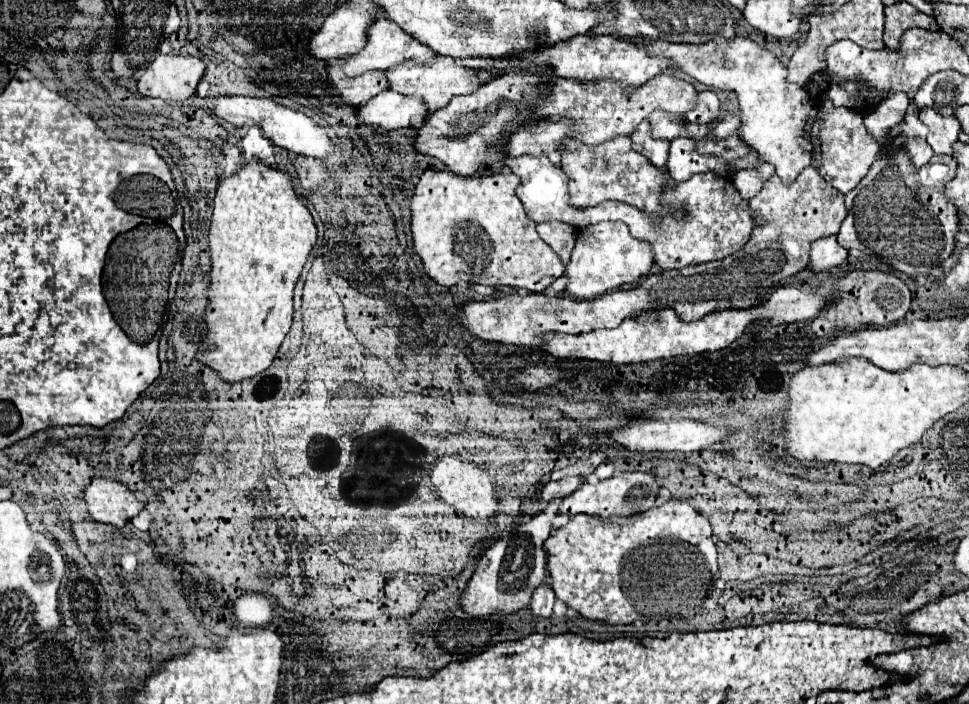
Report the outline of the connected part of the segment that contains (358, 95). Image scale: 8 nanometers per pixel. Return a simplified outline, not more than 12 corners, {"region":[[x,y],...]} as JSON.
{"region":[[328,68],[346,106],[366,104],[388,88],[384,72],[348,78],[340,68]]}

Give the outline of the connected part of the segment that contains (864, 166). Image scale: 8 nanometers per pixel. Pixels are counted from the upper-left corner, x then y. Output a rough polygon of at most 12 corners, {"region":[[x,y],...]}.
{"region":[[824,98],[810,136],[814,168],[848,194],[880,144],[854,110]]}

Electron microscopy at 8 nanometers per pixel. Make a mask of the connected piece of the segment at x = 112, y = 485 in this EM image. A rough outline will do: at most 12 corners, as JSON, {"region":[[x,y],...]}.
{"region":[[92,478],[84,500],[96,522],[118,528],[144,508],[124,484]]}

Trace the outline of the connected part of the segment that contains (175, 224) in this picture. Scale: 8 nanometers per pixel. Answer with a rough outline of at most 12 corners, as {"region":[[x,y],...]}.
{"region":[[178,204],[174,216],[164,220],[177,237],[185,237],[183,230],[184,212]]}

